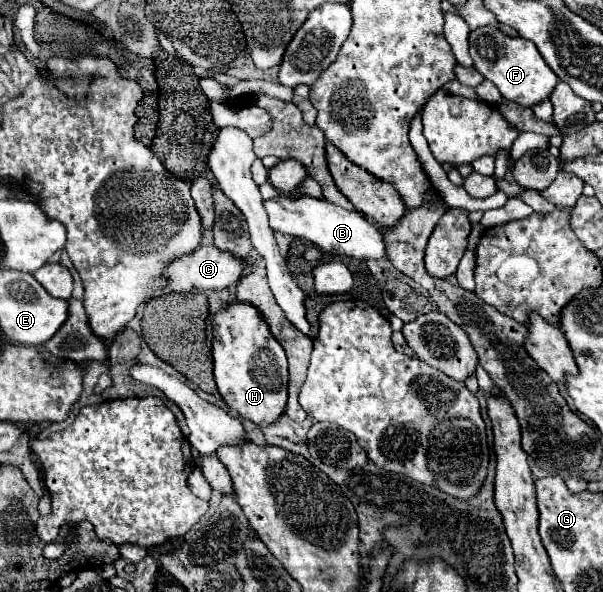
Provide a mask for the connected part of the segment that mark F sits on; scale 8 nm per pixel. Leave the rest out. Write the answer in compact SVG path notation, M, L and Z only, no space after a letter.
M487 25L469 33L469 53L473 59L473 67L503 95L503 99L531 107L533 103L547 99L557 85L557 75L549 69L541 53L535 49L533 41L523 37L509 37L499 27Z

